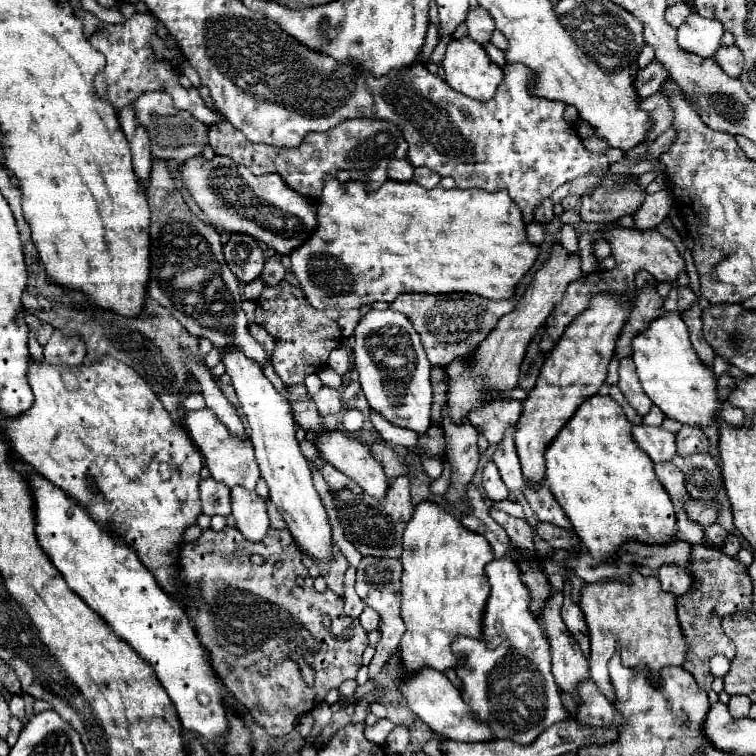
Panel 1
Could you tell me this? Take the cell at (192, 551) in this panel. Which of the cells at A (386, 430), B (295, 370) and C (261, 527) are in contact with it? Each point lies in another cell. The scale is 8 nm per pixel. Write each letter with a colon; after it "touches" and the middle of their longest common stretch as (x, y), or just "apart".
A: apart
B: apart
C: touches (249, 539)

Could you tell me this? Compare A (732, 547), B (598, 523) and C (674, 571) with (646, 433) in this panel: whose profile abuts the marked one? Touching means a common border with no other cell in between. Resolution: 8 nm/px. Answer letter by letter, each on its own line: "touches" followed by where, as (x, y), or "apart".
A: apart
B: touches (640, 447)
C: apart

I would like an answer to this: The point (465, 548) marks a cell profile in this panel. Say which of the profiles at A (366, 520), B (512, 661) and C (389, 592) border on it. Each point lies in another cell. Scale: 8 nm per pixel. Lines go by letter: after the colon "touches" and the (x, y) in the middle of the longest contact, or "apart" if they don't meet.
A: touches (403, 531)
B: touches (481, 617)
C: touches (400, 604)

